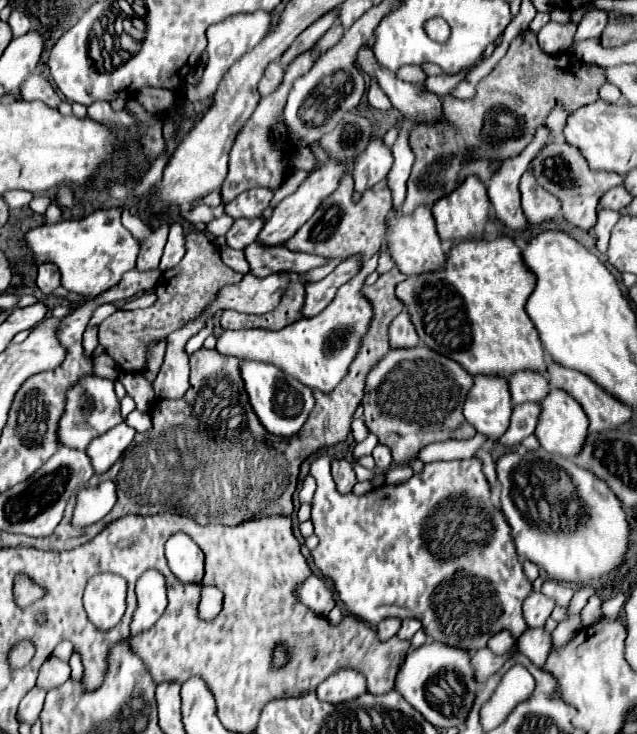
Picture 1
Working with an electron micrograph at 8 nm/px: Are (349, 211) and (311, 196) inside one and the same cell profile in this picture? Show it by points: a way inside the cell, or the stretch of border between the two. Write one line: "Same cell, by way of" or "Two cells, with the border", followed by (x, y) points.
Two cells, with the border (284, 245), (313, 216), (321, 202), (327, 196), (330, 196), (330, 193), (336, 191), (344, 171), (351, 170)

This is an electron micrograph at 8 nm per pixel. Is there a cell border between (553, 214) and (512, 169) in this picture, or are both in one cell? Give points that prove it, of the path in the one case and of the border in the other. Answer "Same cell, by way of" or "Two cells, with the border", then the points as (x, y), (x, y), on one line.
Two cells, with the border (529, 168), (521, 178), (519, 190), (522, 209), (530, 224)

